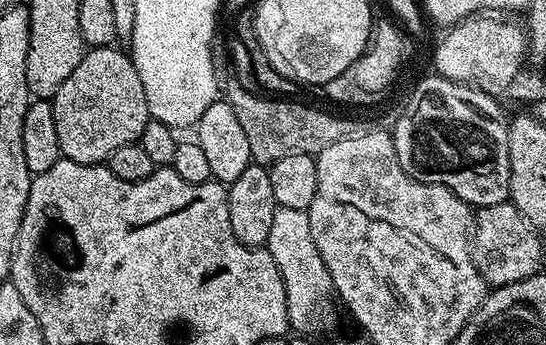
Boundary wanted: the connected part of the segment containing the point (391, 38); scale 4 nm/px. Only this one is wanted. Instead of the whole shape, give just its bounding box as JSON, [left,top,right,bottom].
[322,17,409,106]

